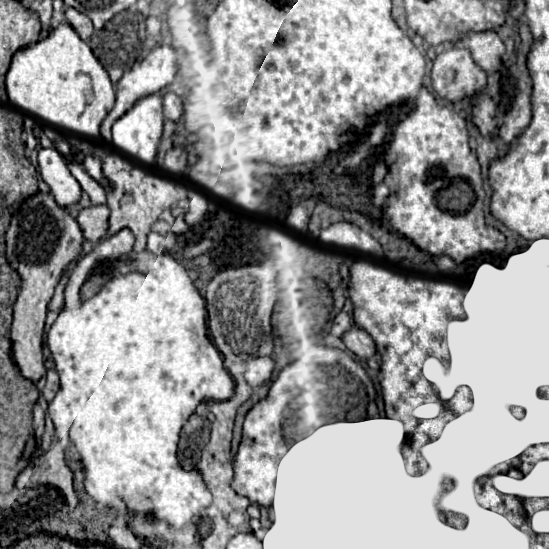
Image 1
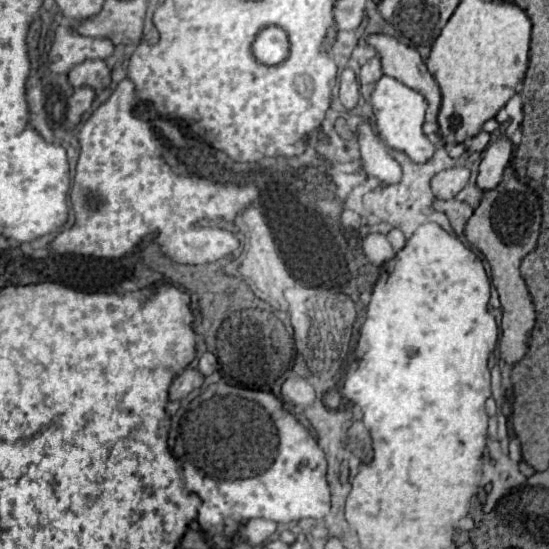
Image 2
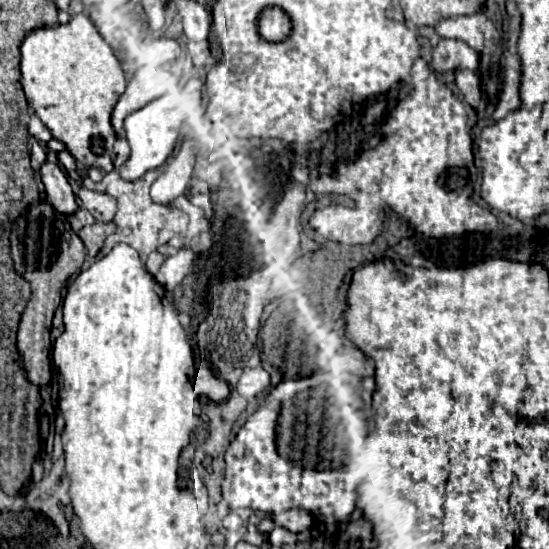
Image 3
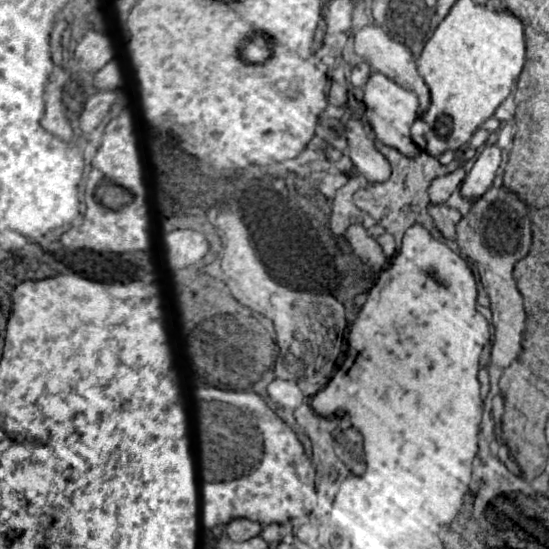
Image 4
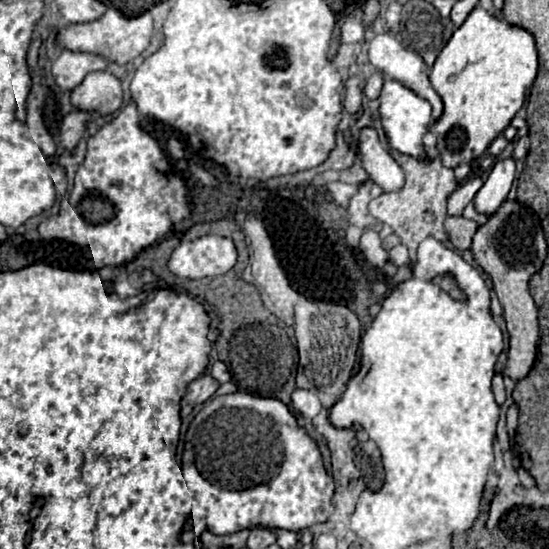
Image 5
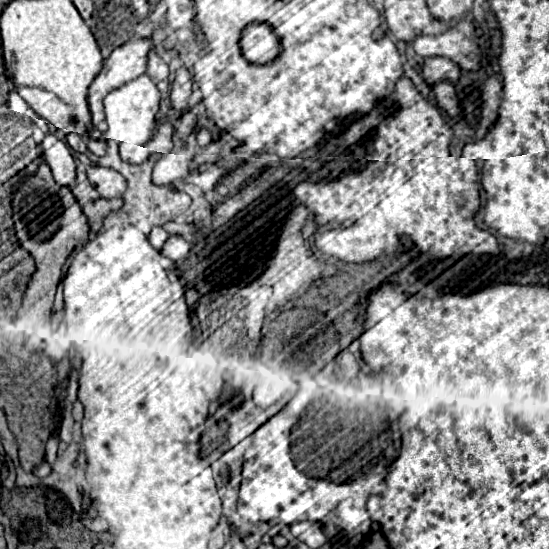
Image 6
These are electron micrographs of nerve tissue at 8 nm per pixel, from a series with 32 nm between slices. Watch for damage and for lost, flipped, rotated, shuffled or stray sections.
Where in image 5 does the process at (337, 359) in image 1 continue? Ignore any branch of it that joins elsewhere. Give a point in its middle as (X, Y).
(246, 462)

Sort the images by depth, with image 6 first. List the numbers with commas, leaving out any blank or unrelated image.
6, 2, 3, 4, 5, 1

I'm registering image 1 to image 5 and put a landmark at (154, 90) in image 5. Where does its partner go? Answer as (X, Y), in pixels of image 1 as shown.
(401, 69)

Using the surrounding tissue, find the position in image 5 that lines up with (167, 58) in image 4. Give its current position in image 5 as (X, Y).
(198, 66)

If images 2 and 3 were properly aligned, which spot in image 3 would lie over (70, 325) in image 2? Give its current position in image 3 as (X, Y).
(475, 304)

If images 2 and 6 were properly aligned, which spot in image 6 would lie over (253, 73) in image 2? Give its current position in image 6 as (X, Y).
(276, 71)

